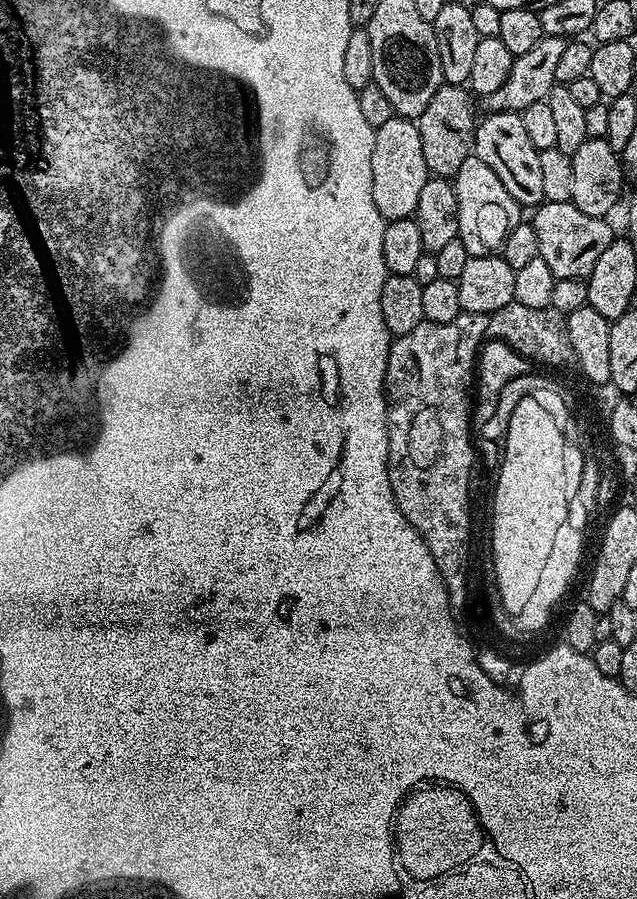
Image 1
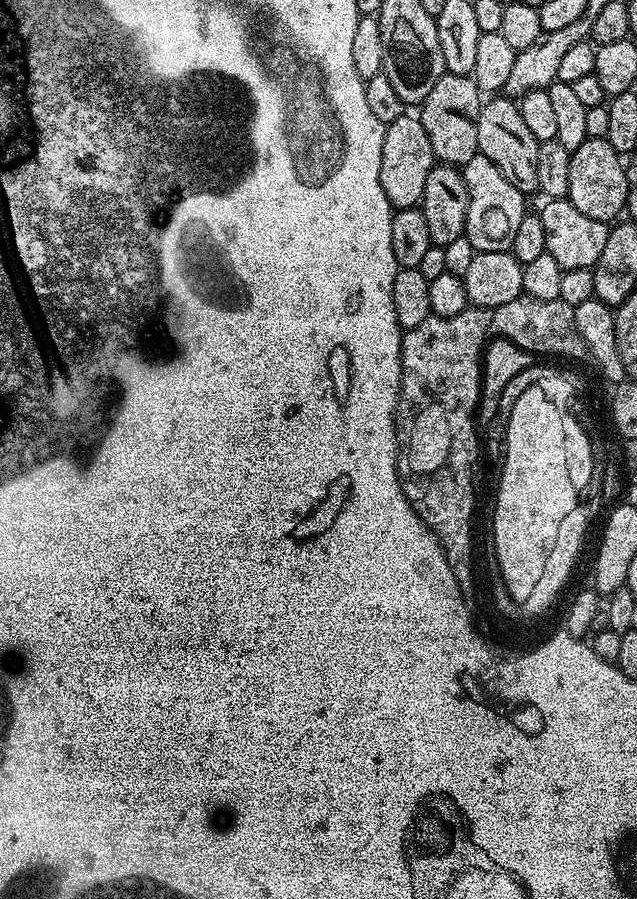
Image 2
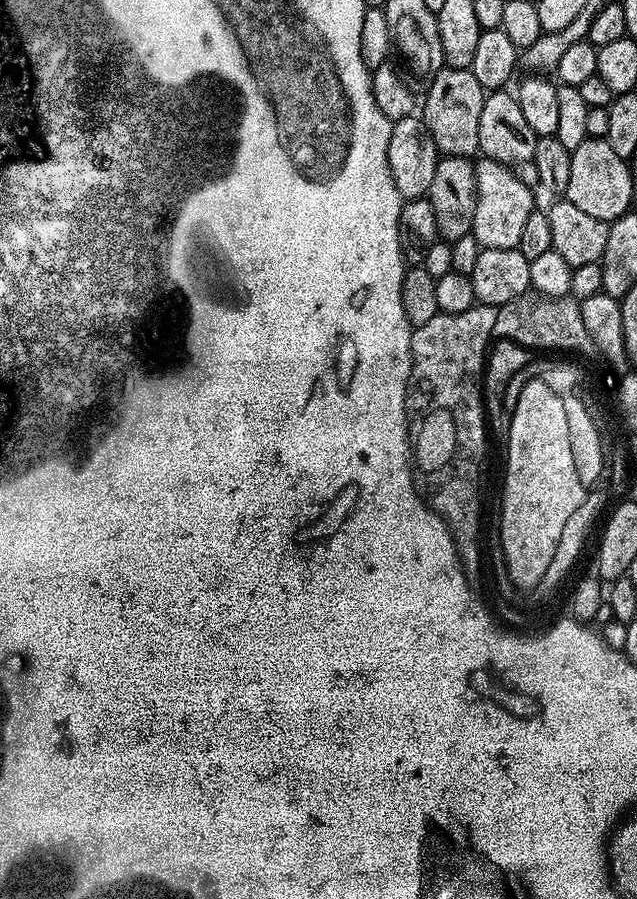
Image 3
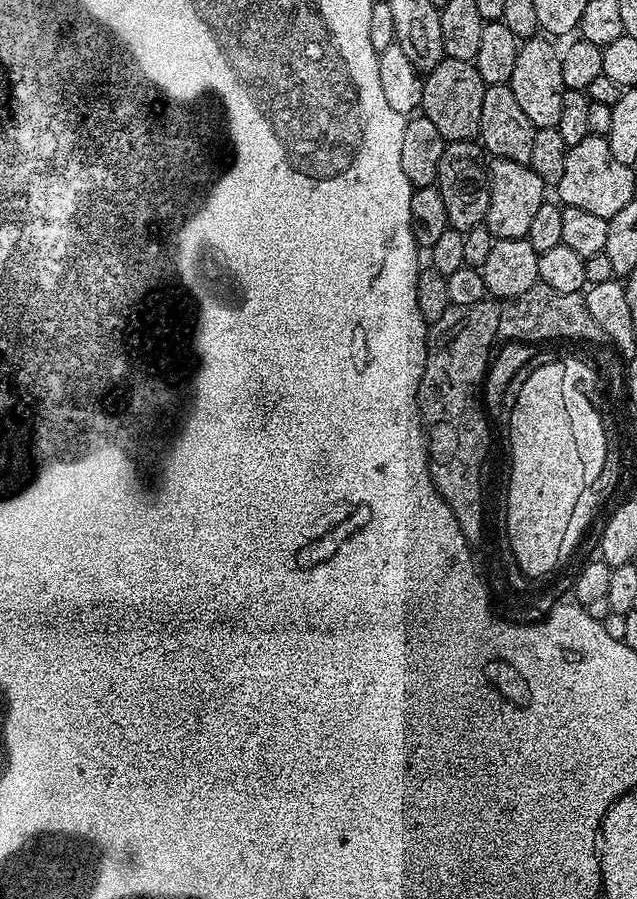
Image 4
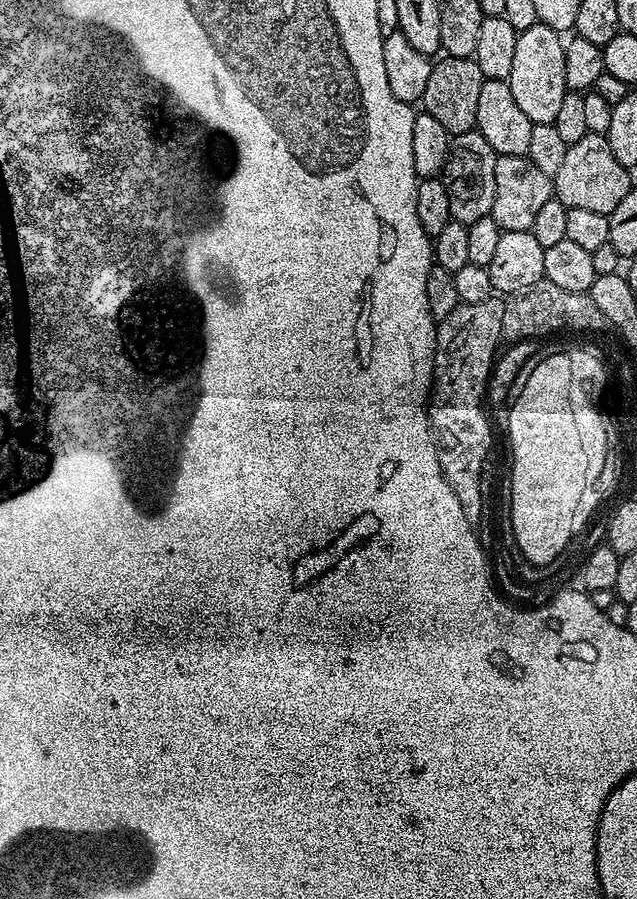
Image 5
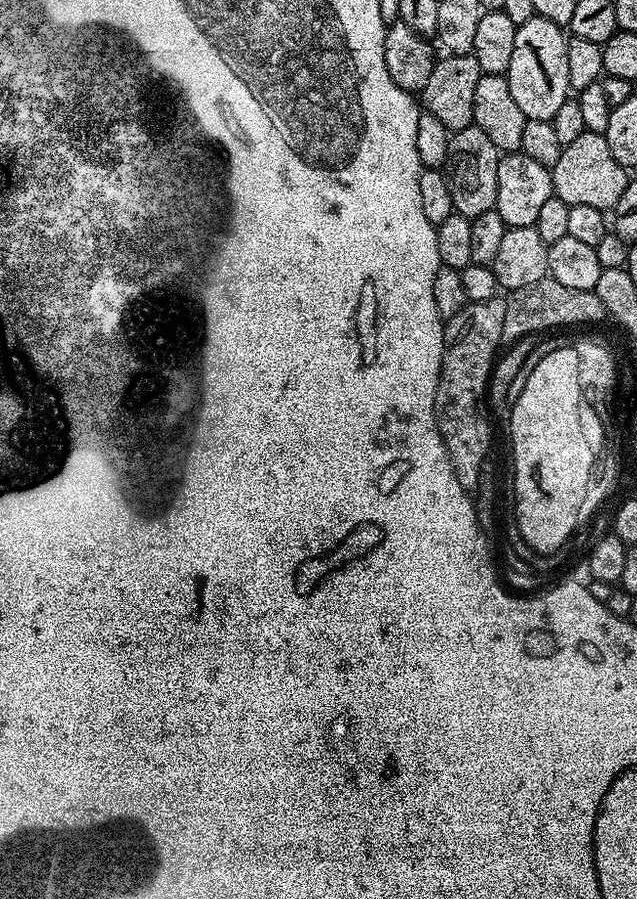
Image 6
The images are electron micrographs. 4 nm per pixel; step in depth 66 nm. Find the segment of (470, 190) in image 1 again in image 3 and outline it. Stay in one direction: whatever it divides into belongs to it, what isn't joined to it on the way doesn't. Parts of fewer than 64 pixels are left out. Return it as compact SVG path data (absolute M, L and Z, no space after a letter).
M487 158L475 161L476 165L476 210L474 226L470 235L478 238L481 248L519 248L526 218L534 210L533 189L509 168Z

